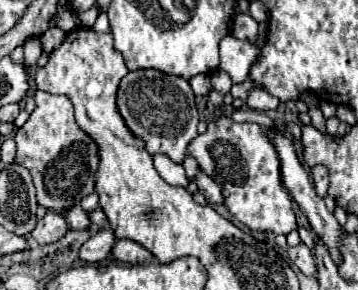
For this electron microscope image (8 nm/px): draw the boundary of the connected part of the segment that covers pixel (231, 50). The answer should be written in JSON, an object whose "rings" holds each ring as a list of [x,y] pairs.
{"rings":[[[266,31],[260,33],[254,43],[236,39],[234,35],[226,35],[220,41],[220,69],[224,69],[230,75],[232,83],[244,83],[248,79],[250,67],[260,55],[264,41],[266,41]]]}

